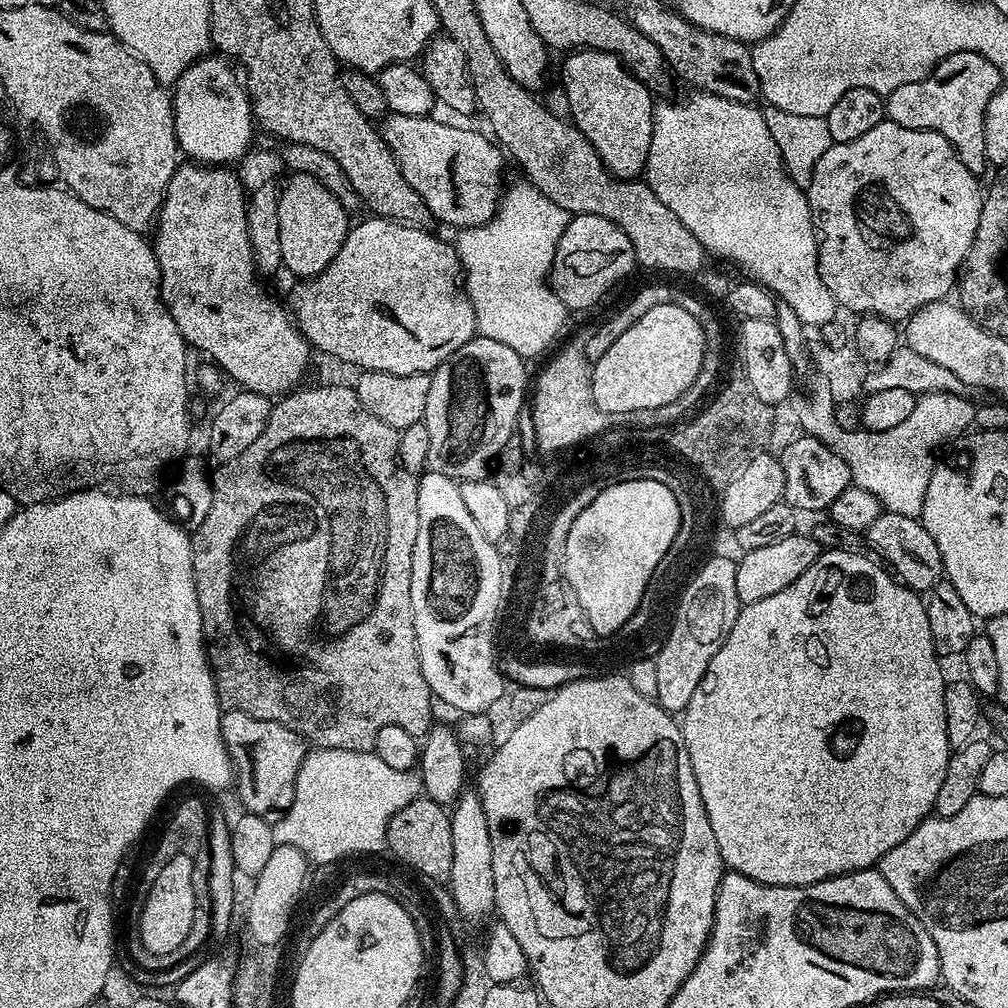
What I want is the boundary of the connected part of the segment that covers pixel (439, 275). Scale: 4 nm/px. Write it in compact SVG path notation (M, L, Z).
M372 214L361 224L353 223L348 229L348 236L342 242L342 250L334 254L334 262L330 262L324 270L316 276L310 276L299 281L300 284L292 292L292 304L290 303L290 315L300 332L308 339L309 345L344 364L357 364L357 369L365 372L385 372L386 374L429 374L435 372L437 366L446 362L458 346L470 342L477 335L474 308L468 301L467 291L462 283L462 269L460 266L460 255L456 253L455 247L436 236L431 236L424 226L415 224L399 224L396 220L387 220L381 216Z

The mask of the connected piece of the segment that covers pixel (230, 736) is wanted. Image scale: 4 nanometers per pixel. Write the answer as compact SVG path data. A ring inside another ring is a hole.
M224 710L220 713L222 742L232 760L234 789L240 795L247 811L254 816L267 817L268 812L283 814L294 802L294 786L298 770L306 755L306 741L294 730L278 722L266 722L242 714L242 710Z

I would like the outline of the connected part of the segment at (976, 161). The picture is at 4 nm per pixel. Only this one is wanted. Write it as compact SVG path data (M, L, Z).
M959 52L950 54L933 68L932 73L918 82L906 82L906 86L898 86L886 98L886 116L898 126L906 126L914 130L930 130L942 134L950 146L958 154L962 166L970 170L977 178L983 177L984 168L989 167L986 158L986 106L990 98L1002 87L1000 71L994 62L990 62L980 52Z

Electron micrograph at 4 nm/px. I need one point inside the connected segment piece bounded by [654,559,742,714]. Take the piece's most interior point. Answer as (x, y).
(703, 622)

